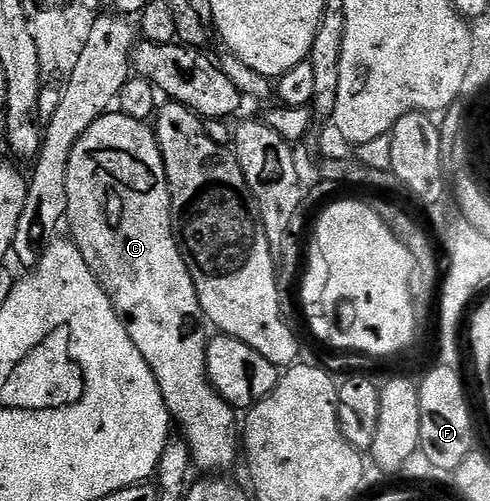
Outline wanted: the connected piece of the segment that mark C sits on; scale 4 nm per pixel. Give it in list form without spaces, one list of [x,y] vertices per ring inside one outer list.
[[[107,112],[80,136],[68,160],[68,208],[64,222],[67,227],[70,225],[69,237],[80,256],[84,256],[84,264],[92,268],[116,316],[120,316],[124,328],[128,328],[132,344],[136,344],[140,356],[148,360],[148,368],[152,368],[152,376],[160,386],[173,425],[182,429],[181,437],[190,449],[193,465],[206,470],[202,472],[226,472],[240,458],[236,422],[234,426],[236,410],[214,391],[206,375],[207,327],[192,276],[174,238],[164,160],[158,139],[147,123],[132,120],[121,112]]]

